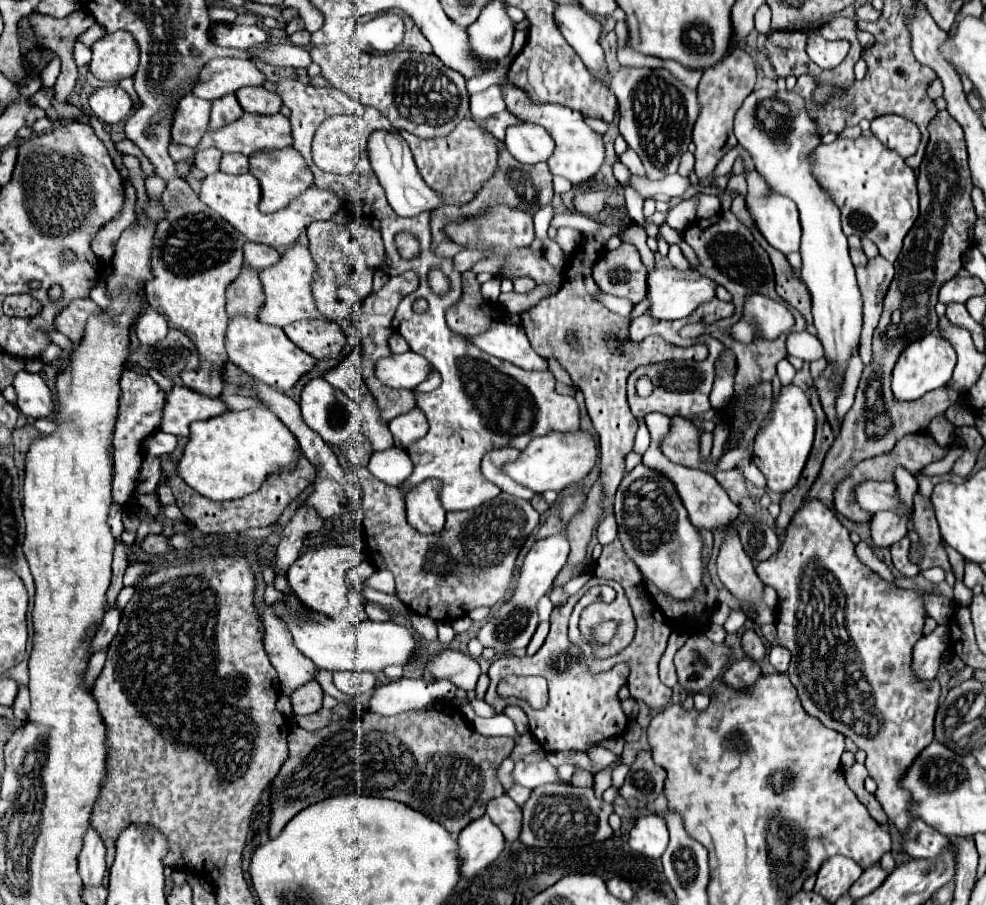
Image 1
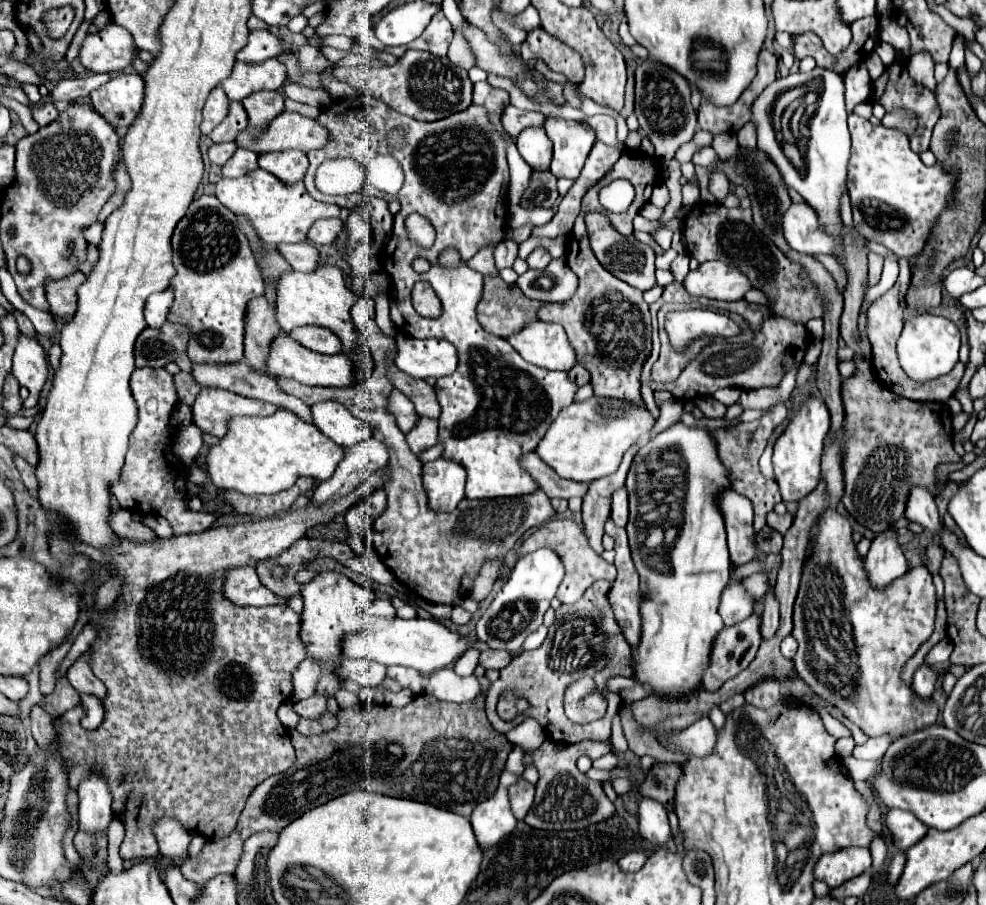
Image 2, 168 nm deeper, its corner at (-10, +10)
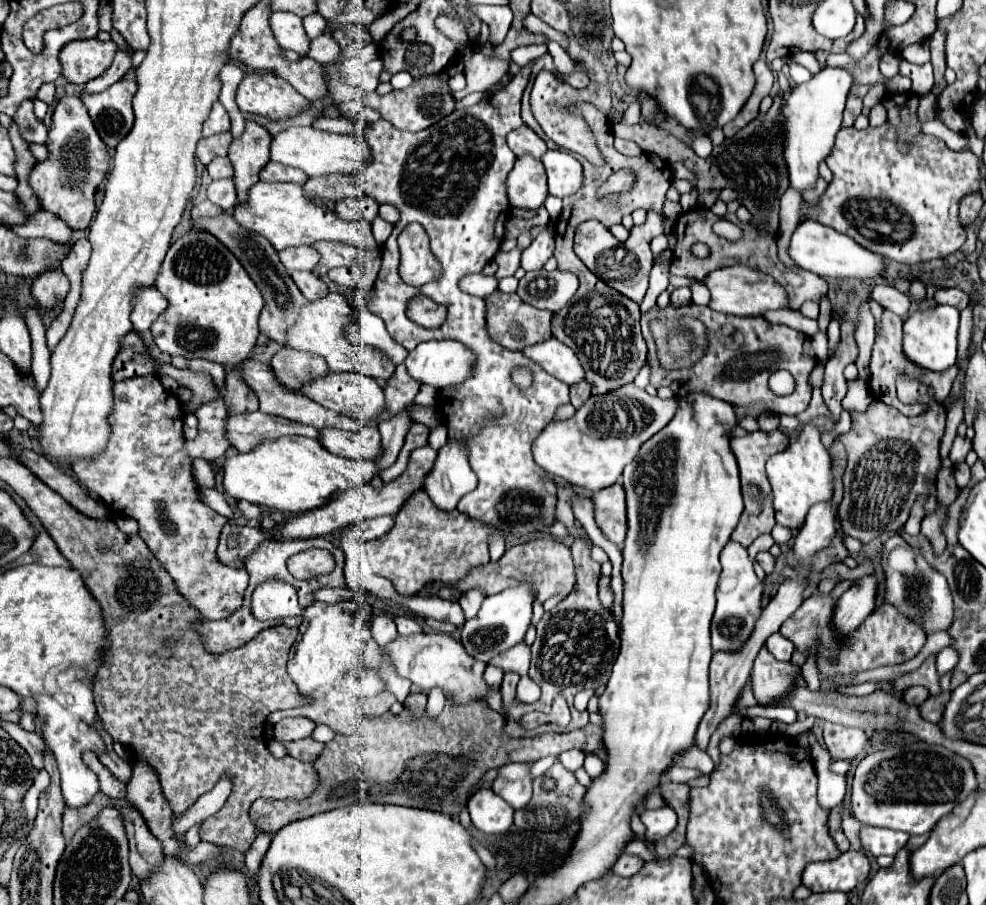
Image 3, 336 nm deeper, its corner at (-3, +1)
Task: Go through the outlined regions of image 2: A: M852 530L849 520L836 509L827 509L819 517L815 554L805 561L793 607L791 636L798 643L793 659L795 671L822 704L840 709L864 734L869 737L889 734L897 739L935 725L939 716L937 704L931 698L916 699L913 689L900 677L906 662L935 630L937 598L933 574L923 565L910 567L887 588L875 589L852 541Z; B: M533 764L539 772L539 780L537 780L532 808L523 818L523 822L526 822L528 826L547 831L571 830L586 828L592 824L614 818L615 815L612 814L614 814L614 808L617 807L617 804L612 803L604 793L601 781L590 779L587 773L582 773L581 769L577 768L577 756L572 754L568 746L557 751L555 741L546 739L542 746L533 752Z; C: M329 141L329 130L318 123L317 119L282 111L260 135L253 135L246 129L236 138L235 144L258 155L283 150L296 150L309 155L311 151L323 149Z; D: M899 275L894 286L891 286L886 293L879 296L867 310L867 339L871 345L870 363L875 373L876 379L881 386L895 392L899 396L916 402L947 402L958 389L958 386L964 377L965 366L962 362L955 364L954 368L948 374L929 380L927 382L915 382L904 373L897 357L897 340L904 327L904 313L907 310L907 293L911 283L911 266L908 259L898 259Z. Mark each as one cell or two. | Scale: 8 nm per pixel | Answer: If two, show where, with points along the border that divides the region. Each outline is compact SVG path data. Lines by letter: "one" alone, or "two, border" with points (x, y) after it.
A: one
B: one
C: one
D: one

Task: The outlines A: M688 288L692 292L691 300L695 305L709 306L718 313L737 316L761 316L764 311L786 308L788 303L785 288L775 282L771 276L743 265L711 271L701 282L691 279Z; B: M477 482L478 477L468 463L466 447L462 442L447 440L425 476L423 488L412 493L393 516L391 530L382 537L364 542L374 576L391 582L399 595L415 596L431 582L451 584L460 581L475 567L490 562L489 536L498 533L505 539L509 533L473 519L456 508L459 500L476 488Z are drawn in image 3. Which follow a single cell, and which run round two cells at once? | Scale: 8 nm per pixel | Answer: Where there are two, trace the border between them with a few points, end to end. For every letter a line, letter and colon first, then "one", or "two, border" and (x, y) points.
A: two, border (701, 282), (710, 292), (708, 305)
B: two, border (423, 488), (430, 500), (441, 510), (449, 511), (456, 508)

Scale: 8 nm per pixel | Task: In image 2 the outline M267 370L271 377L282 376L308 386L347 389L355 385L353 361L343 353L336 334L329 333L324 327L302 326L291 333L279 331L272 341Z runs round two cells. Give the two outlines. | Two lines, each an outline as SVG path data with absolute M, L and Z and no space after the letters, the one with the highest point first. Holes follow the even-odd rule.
M302 326L289 333L293 342L317 354L333 356L343 353L340 339L336 334L318 326Z
M279 331L276 339L272 341L267 370L271 377L282 376L308 386L347 389L355 385L353 361L347 353L334 354L333 356L317 354L299 346L297 342L293 342L289 333L283 331Z

